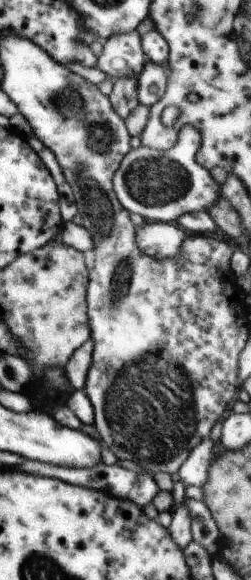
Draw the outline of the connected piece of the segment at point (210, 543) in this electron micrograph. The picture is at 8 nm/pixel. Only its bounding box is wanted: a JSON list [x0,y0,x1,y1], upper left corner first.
[184,498,220,555]

